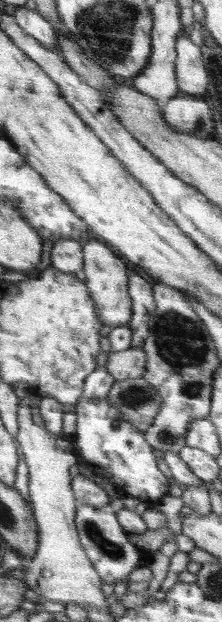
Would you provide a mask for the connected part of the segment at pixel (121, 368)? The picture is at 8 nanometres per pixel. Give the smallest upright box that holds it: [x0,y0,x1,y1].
[105,348,147,381]

